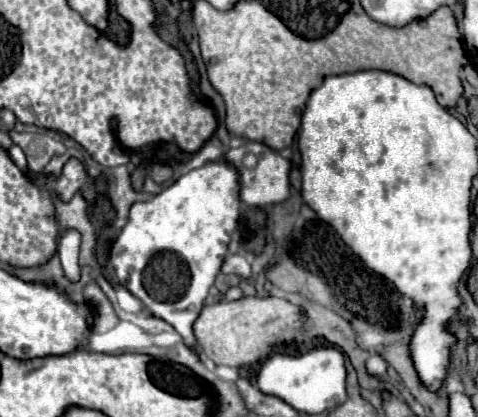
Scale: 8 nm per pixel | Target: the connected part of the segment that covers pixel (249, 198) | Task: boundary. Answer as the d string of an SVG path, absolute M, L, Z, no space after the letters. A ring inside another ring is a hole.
M247 142L239 148L229 150L223 160L233 164L239 172L239 182L241 182L241 200L249 206L269 206L269 204L279 204L289 198L289 172L291 172L291 162L283 156L279 156L275 150L261 142ZM245 154L255 154L257 156L257 166L255 168L245 168L243 166L243 156Z

